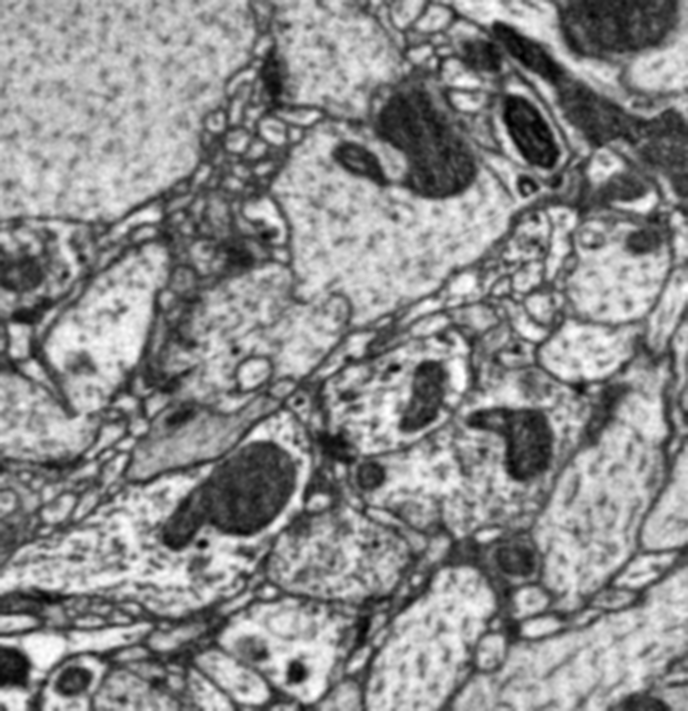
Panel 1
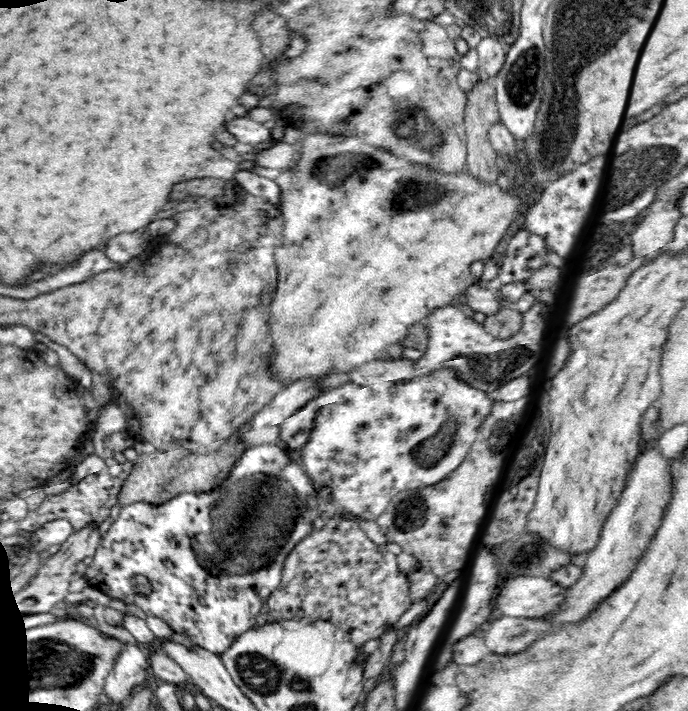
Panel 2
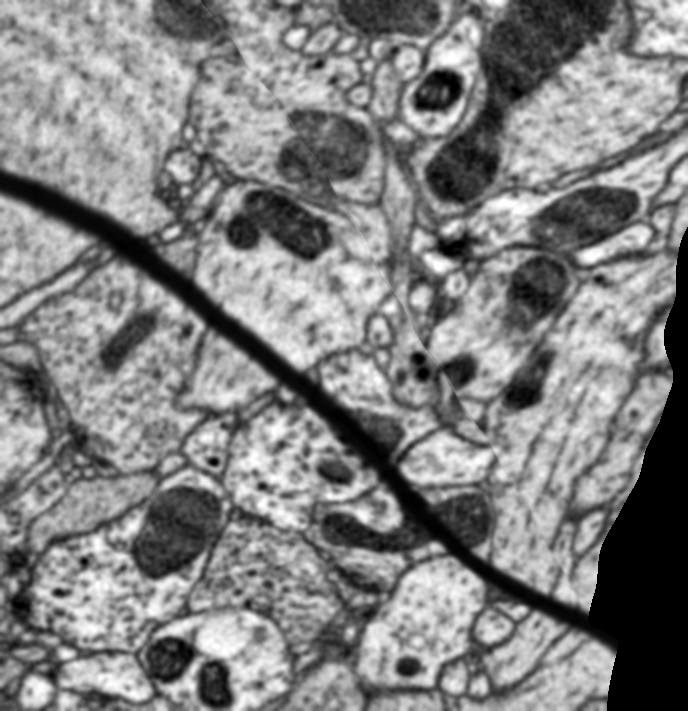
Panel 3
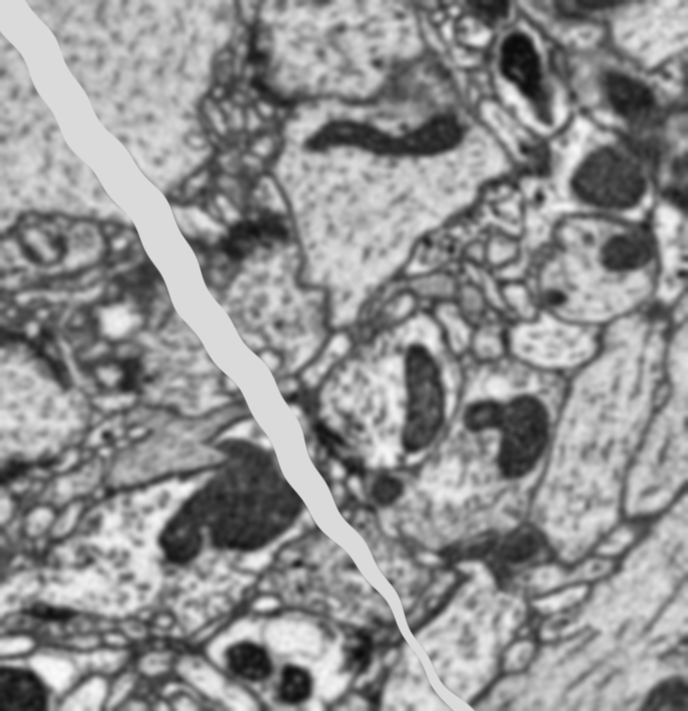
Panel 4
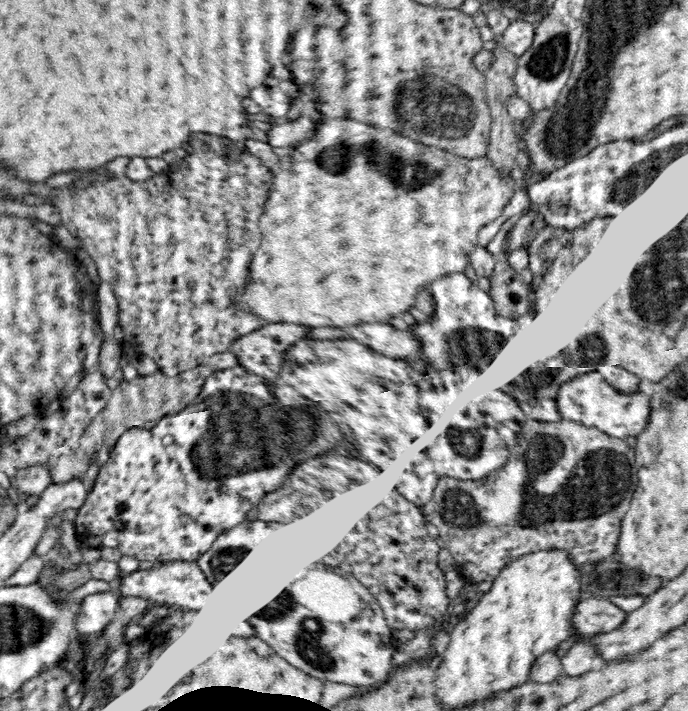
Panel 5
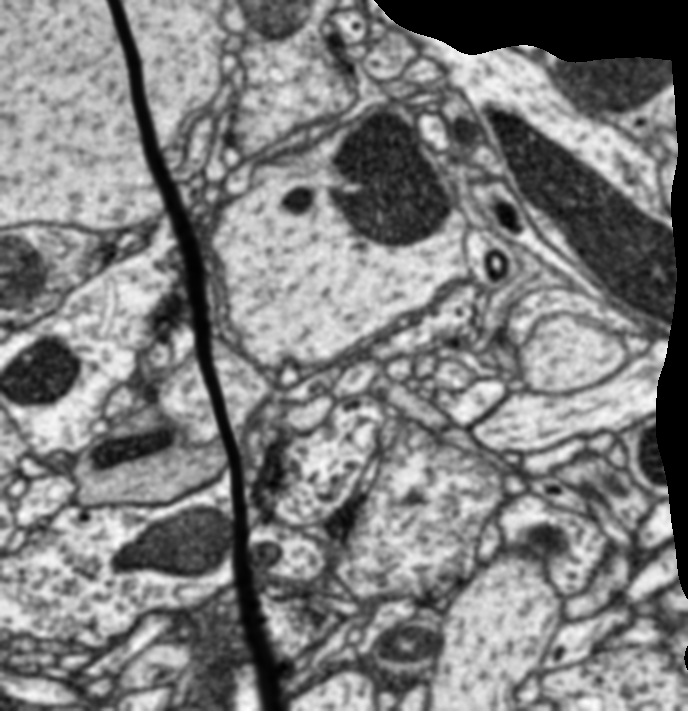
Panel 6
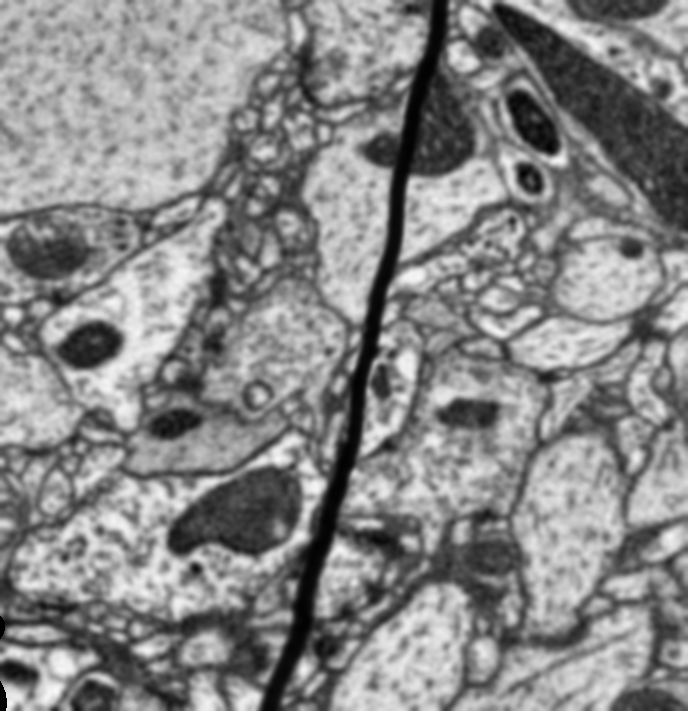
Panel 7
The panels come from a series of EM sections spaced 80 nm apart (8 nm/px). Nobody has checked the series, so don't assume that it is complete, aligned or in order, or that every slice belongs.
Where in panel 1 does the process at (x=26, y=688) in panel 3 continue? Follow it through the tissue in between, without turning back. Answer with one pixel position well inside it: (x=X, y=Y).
(x=66, y=703)

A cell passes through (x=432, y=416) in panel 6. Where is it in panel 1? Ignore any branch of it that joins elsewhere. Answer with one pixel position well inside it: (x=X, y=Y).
(x=479, y=316)

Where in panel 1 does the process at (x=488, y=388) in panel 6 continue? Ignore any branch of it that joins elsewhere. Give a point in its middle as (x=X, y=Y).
(x=523, y=326)

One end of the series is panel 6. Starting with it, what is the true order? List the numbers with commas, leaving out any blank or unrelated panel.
6, 7, 1, 4, 2, 5, 3

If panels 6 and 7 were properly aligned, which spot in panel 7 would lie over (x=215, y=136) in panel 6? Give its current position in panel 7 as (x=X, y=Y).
(x=291, y=87)

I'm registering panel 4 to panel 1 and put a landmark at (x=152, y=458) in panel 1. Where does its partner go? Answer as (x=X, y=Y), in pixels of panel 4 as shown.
(x=146, y=458)

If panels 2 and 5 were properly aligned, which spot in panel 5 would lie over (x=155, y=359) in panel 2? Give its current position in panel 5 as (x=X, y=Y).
(x=157, y=276)

